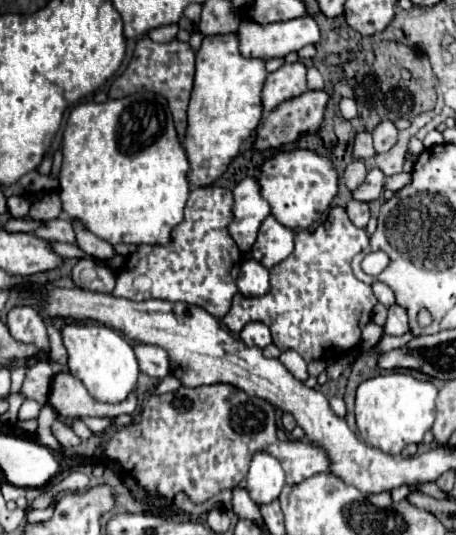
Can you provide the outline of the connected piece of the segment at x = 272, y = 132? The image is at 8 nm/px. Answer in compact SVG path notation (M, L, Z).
M309 90L293 100L287 100L279 104L271 114L265 116L263 124L257 128L257 138L255 138L255 148L267 150L267 148L279 148L287 142L295 142L301 134L315 134L321 126L323 112L327 106L329 94L325 90Z

